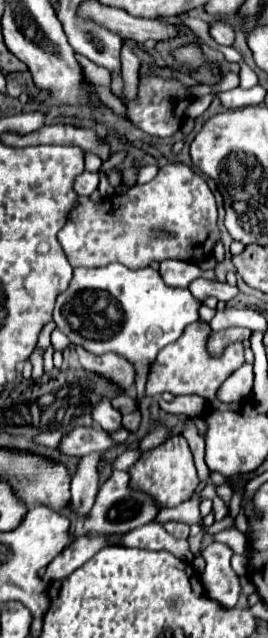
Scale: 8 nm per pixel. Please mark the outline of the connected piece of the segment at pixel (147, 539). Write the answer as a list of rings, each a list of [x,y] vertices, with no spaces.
[[[151,522],[149,526],[141,526],[137,530],[131,530],[129,534],[121,536],[105,536],[109,544],[119,544],[127,548],[145,548],[145,550],[169,550],[177,558],[185,558],[185,562],[193,562],[193,554],[189,554],[187,540],[179,540],[165,532],[165,528],[159,522]]]

